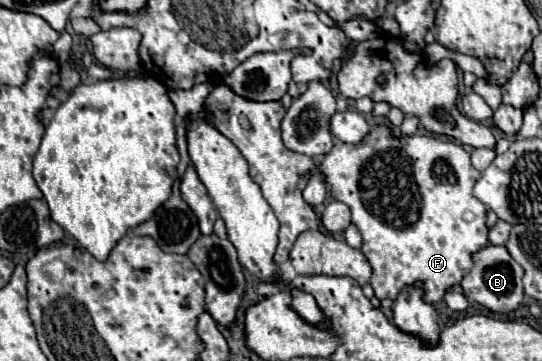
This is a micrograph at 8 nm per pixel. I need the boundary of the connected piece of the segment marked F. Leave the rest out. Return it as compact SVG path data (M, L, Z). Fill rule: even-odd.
M377 124L367 136L365 140L369 142L361 142L361 144L343 144L343 142L337 142L329 154L323 156L321 164L317 166L317 170L325 176L325 182L331 190L331 196L333 200L339 200L343 204L347 204L351 208L351 218L353 218L353 224L357 226L357 230L361 232L363 236L363 246L361 246L361 252L365 254L365 258L369 260L371 268L373 268L373 276L371 276L371 286L375 290L375 296L379 300L395 300L399 290L407 288L407 286L413 286L417 282L423 282L423 300L425 302L439 302L447 290L451 290L453 286L461 284L461 280L467 276L467 270L471 270L471 256L479 250L483 250L483 246L489 244L489 238L487 238L487 208L483 202L479 202L475 196L473 196L473 186L475 182L481 178L481 174L471 166L471 158L469 158L469 152L457 144L457 142L445 142L441 138L435 138L435 136L393 136L391 128L385 126L385 124Z

